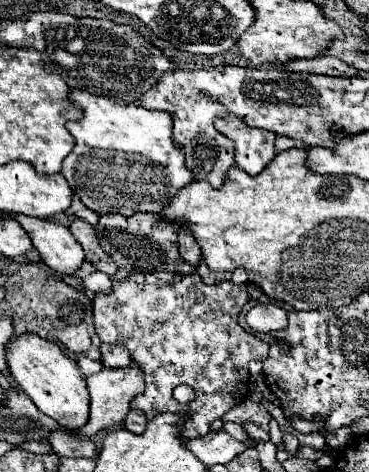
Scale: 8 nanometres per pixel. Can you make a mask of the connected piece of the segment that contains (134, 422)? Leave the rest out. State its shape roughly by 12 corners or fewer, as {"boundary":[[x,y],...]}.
{"boundary":[[131,410],[125,428],[143,434],[147,420],[143,412]]}

